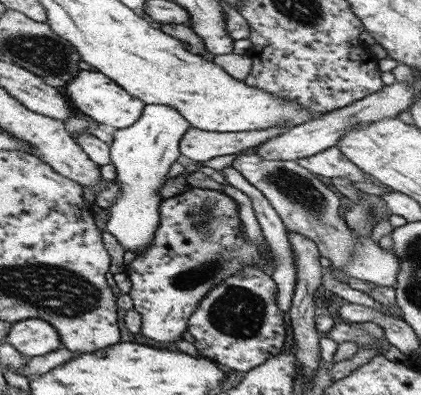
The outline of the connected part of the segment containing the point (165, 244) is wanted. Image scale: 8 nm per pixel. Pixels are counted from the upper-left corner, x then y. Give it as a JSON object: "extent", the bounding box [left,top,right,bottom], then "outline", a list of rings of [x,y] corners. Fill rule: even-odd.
{"extent":[125,187,275,342],"outline":[[[192,187],[189,188],[189,192],[164,199],[159,211],[161,211],[161,220],[151,246],[145,248],[144,254],[136,257],[127,266],[125,273],[132,284],[128,294],[132,298],[134,309],[142,318],[141,334],[155,342],[177,342],[178,339],[183,339],[189,317],[209,289],[221,283],[225,277],[239,273],[247,265],[257,265],[261,271],[272,275],[275,264],[273,258],[270,260],[273,262],[267,264],[259,255],[257,244],[247,240],[244,228],[241,228],[243,222],[239,218],[239,207],[224,191]],[[201,211],[207,215],[207,224],[195,228],[193,213],[201,213]]]}

